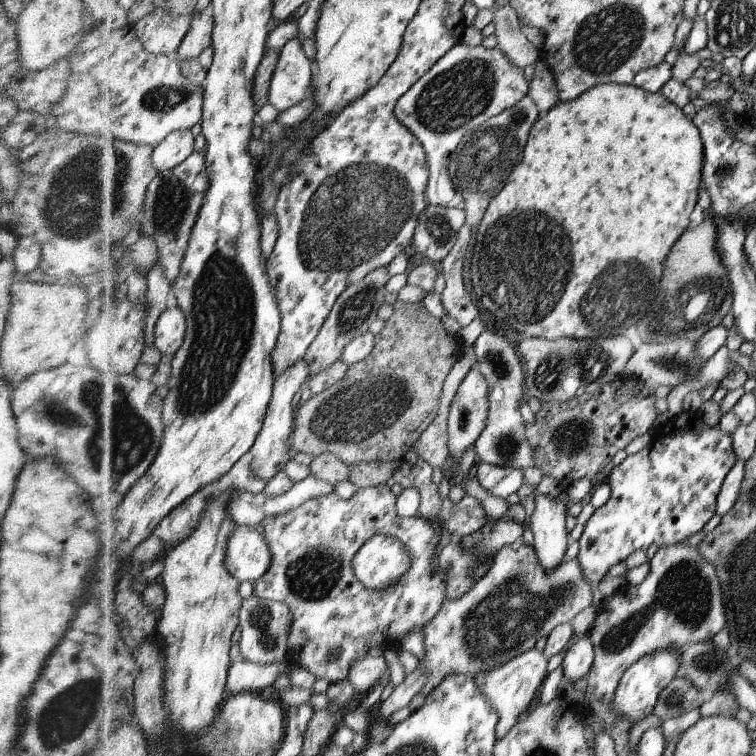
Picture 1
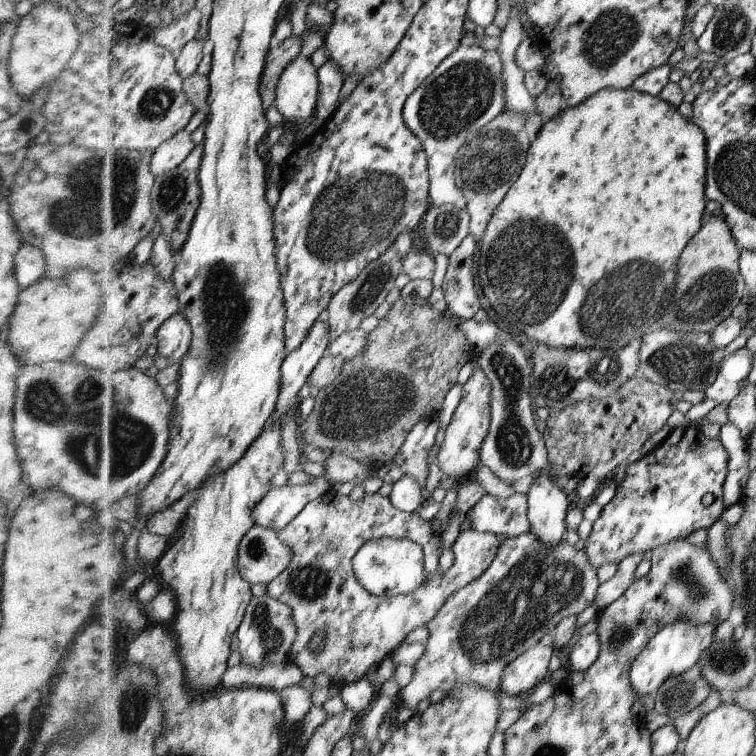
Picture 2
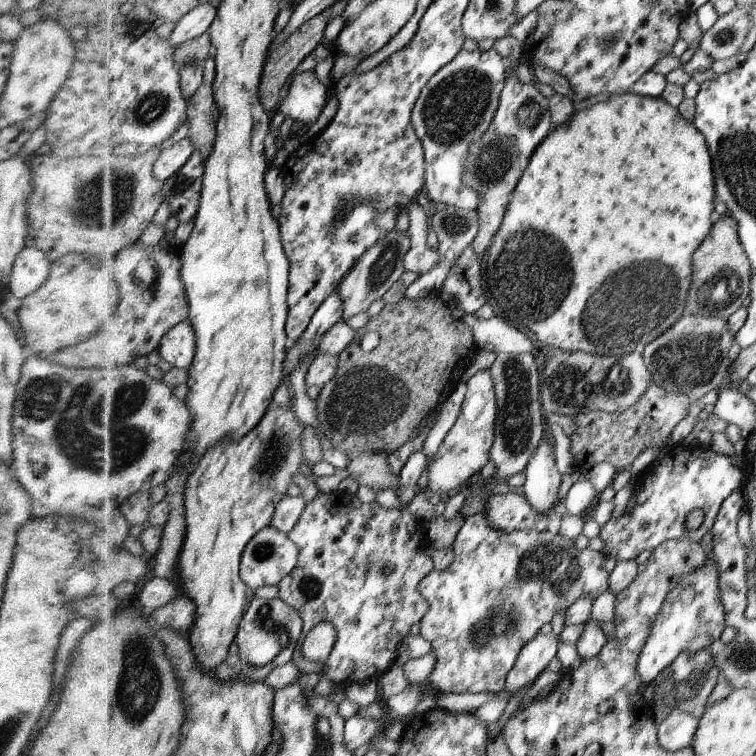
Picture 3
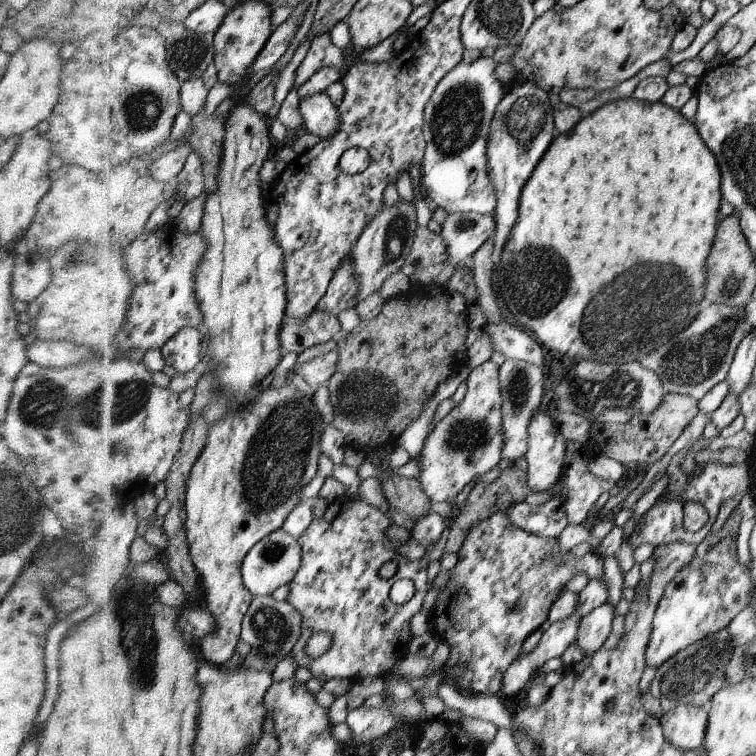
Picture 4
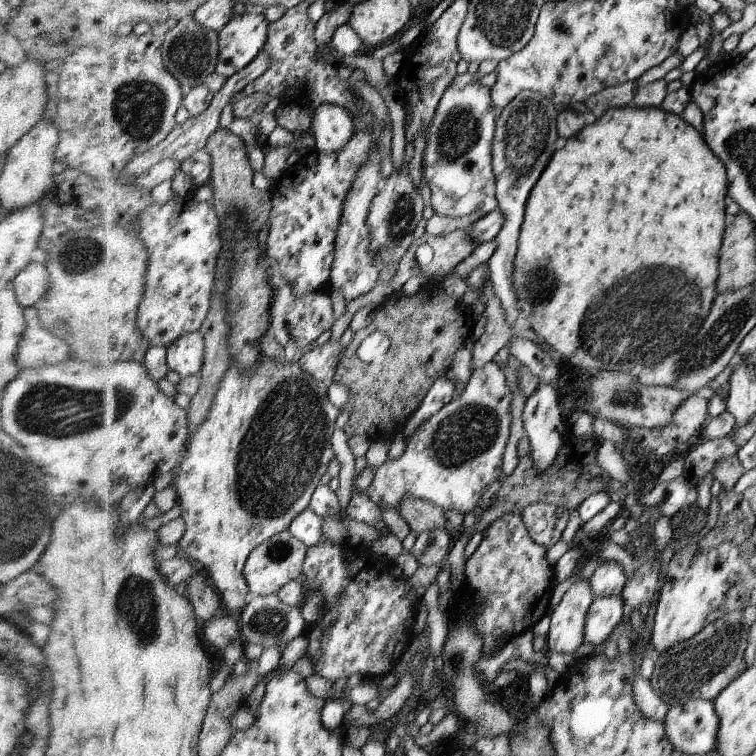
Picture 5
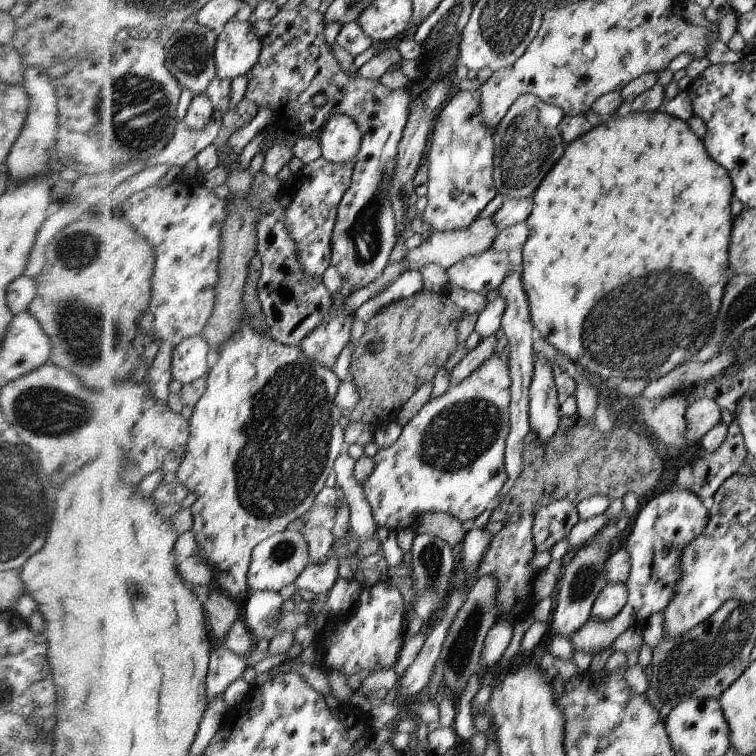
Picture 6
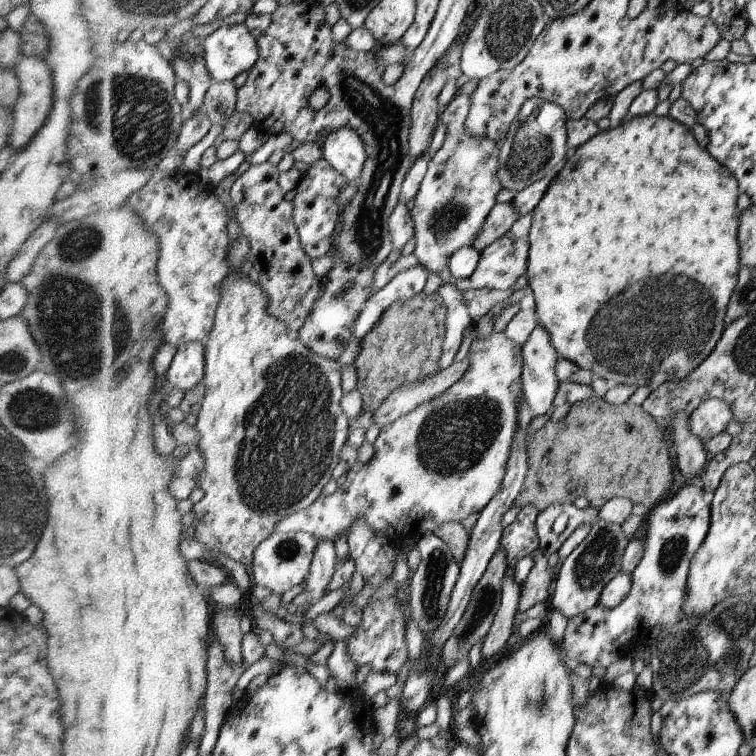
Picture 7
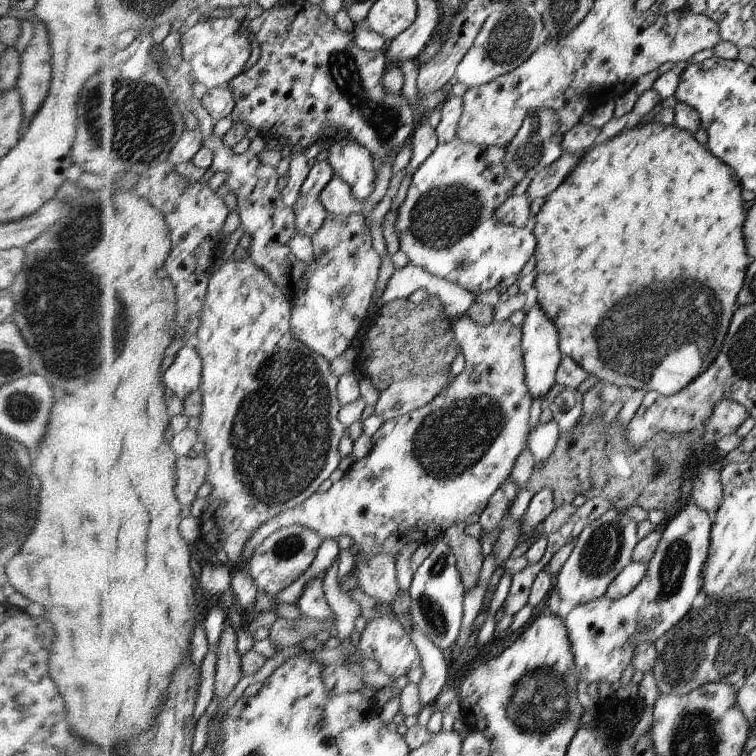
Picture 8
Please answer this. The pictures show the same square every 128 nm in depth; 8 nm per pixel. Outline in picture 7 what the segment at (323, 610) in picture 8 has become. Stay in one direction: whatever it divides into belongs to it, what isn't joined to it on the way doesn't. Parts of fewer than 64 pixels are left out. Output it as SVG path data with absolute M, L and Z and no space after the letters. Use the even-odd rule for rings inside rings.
M320 539L317 556L313 562L313 569L308 578L306 589L297 597L295 602L300 606L316 604L326 596L326 588L330 586L336 570L339 568L336 544L328 539Z

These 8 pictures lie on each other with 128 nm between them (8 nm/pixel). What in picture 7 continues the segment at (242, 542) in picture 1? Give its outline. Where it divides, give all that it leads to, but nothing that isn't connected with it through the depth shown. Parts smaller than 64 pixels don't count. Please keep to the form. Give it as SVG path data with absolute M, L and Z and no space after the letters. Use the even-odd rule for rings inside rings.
M277 530L257 548L252 568L254 584L281 595L294 590L296 586L302 586L313 569L318 545L320 545L320 539L309 532L280 533Z

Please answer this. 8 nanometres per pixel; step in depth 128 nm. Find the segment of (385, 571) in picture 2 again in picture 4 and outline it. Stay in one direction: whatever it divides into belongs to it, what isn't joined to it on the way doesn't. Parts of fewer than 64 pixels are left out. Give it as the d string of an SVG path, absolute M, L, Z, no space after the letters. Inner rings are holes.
M494 513L488 518L482 519L479 523L473 524L469 527L467 535L464 537L464 542L461 544L457 555L458 561L453 569L450 569L449 571L440 571L438 575L431 580L430 586L439 590L439 594L433 609L430 611L430 627L431 631L438 636L439 640L446 641L449 646L449 657L447 658L447 662L442 666L446 671L444 674L444 680L452 682L452 684L458 688L458 692L464 694L494 695L500 690L500 688L502 688L503 674L516 660L516 656L520 654L524 640L526 640L534 630L538 630L538 626L548 618L548 610L550 610L550 606L558 600L560 592L564 592L564 588L566 588L566 584L572 580L572 576L583 573L586 574L589 581L594 581L595 579L602 581L604 576L604 569L602 567L604 557L602 555L591 551L582 558L576 558L572 553L568 552L568 564L566 564L566 556L562 554L558 539L544 538L541 535L530 534L529 531L514 526L509 521L508 514L506 513ZM460 665L463 666L463 671L458 674L458 676L455 676L455 680L450 680L450 668Z

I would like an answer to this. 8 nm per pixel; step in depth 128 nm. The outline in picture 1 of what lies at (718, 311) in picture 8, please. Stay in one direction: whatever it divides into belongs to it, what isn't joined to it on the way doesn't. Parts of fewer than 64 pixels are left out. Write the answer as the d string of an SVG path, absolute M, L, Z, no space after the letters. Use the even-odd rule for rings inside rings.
M606 83L585 90L574 101L560 101L545 114L540 114L524 143L523 159L511 170L501 191L490 199L488 208L477 226L476 242L472 251L474 256L470 258L470 280L476 298L488 312L494 314L494 318L530 337L544 337L550 340L566 336L593 339L618 336L622 330L636 327L637 322L646 317L648 306L651 306L650 303L657 296L658 282L662 281L665 270L665 258L684 234L698 198L698 186L701 186L705 160L704 142L698 126L692 124L682 114L680 107L660 92L651 93L634 84Z

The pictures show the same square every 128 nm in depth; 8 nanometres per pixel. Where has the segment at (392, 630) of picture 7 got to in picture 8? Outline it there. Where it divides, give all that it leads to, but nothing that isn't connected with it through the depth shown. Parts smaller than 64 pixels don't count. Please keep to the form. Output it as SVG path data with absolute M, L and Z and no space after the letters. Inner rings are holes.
M391 611L369 622L361 632L358 644L355 645L362 658L378 662L380 672L388 675L393 681L406 676L412 668L421 664L421 656L412 641L408 638L408 633L404 631L402 624L396 619L394 611Z

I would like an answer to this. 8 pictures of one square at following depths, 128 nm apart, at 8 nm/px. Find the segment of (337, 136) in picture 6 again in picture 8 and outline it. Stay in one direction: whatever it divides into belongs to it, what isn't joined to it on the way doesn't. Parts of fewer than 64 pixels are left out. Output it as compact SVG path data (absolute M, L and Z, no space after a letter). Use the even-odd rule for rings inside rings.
M352 138L338 139L331 146L329 161L336 174L346 182L356 198L364 201L374 190L376 172L373 167L372 153Z

